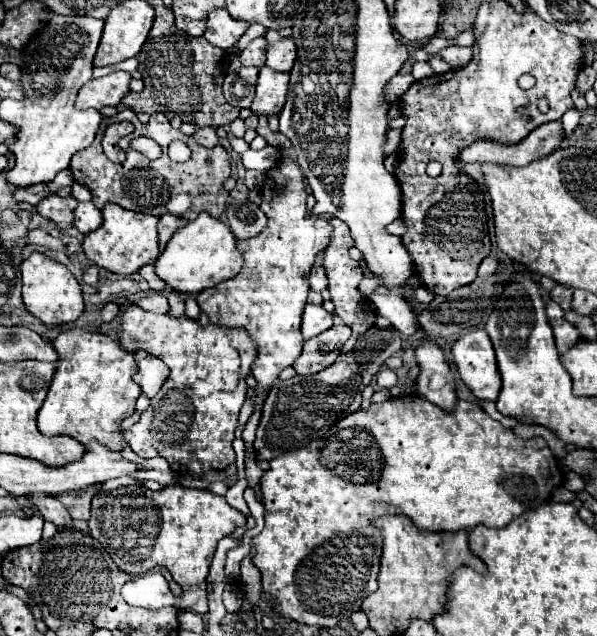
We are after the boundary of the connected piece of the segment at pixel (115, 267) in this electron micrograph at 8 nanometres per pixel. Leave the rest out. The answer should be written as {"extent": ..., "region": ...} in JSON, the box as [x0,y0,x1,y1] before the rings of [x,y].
{"extent":[83,204,159,274],"region":[[[107,204],[103,208],[103,224],[95,232],[85,236],[83,252],[97,266],[115,272],[115,274],[135,274],[141,266],[153,262],[159,256],[159,238],[157,238],[157,216],[121,210],[117,204]]]}

